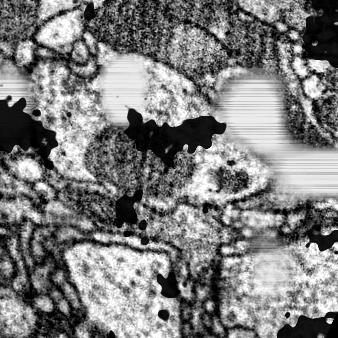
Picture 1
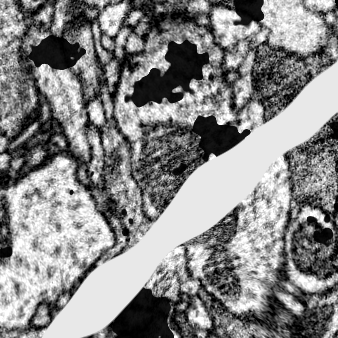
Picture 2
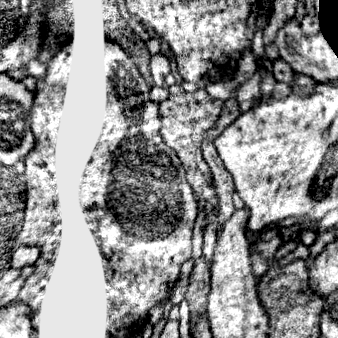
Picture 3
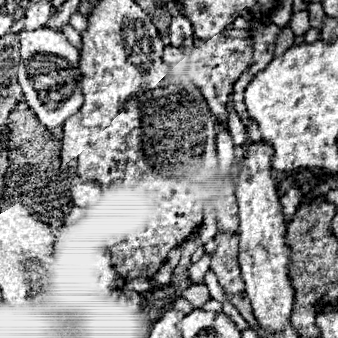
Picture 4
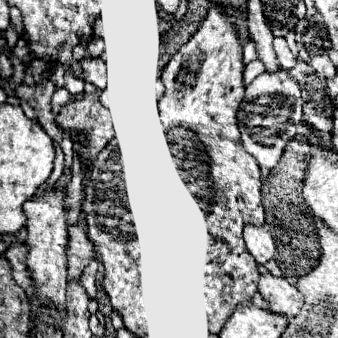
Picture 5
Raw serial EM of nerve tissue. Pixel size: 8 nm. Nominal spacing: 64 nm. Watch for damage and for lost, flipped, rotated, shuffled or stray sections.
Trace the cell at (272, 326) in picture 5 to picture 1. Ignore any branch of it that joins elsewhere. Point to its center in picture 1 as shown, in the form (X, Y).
(58, 33)

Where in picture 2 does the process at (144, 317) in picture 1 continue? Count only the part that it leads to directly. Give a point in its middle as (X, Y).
(43, 229)

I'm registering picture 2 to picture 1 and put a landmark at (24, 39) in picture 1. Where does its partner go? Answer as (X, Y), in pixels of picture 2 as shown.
(207, 1)

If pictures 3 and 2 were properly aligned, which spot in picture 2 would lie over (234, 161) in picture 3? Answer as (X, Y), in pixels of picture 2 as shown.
(99, 222)

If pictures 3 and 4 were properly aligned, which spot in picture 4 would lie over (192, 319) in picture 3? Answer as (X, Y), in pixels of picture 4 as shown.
(223, 264)

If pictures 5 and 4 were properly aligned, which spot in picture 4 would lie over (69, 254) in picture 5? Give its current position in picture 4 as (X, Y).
(228, 190)

